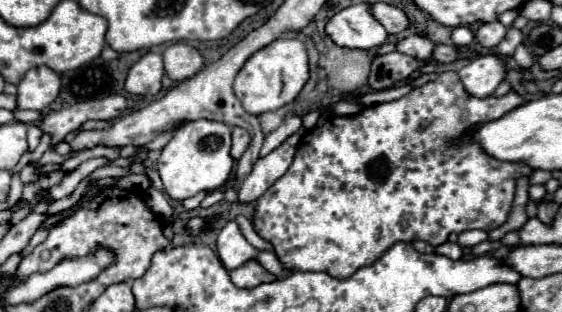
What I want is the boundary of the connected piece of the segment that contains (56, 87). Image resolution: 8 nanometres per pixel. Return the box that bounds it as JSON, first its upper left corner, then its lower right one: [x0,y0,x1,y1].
[18,66,60,110]

